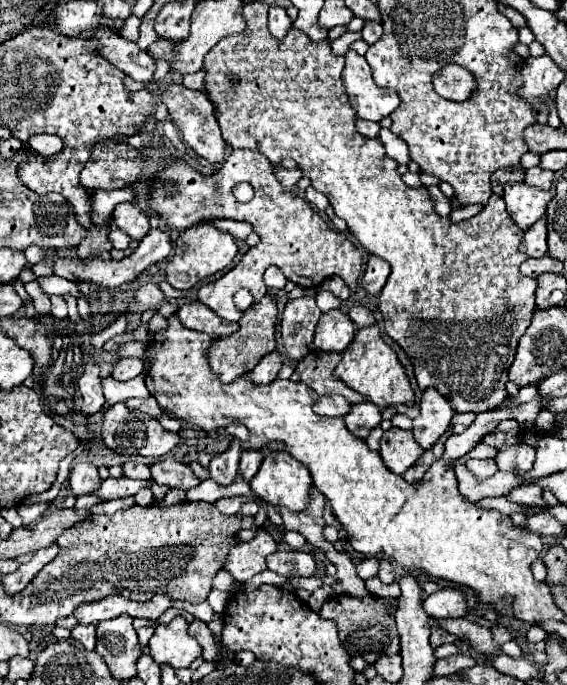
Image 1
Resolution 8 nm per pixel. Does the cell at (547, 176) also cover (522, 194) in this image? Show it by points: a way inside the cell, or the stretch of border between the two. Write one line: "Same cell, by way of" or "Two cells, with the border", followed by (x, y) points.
Two cells, with the border (523, 181), (527, 185), (530, 185), (531, 187), (537, 189), (544, 189), (545, 191), (549, 190)

